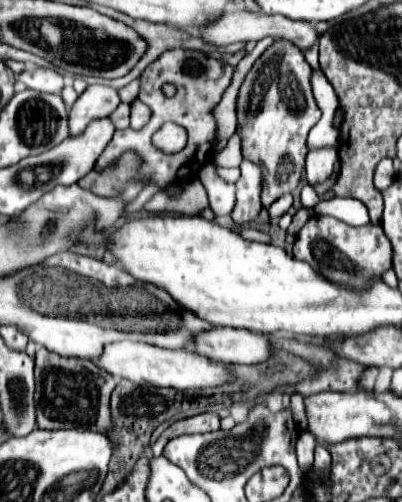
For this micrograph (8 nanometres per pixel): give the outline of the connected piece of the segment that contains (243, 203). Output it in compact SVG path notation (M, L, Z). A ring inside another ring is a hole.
M243 159L241 161L241 177L235 183L235 187L237 187L237 205L231 213L235 225L245 225L245 223L253 221L259 215L259 211L261 211L261 199L259 199L261 181L263 181L261 169L253 161Z

